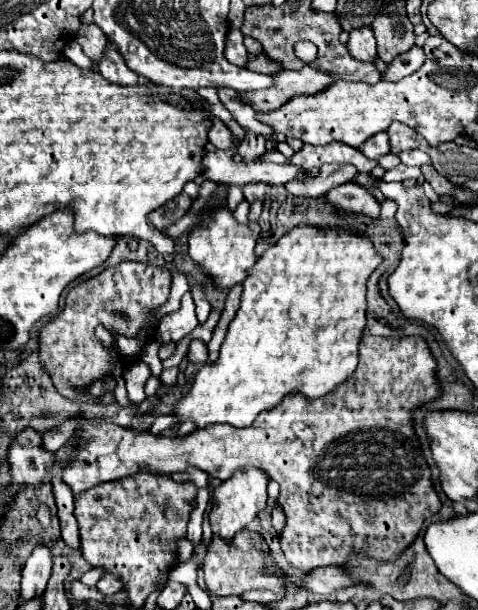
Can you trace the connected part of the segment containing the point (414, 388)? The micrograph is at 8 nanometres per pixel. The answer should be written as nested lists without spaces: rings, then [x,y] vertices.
[[[364,336],[364,346],[360,350],[360,362],[358,362],[358,368],[354,370],[354,374],[338,384],[332,392],[328,392],[324,398],[318,398],[318,400],[308,400],[300,394],[288,394],[288,398],[284,398],[276,408],[272,410],[264,410],[262,414],[258,414],[256,422],[252,426],[246,426],[246,428],[236,428],[236,426],[228,426],[228,424],[212,424],[212,426],[206,426],[206,428],[200,428],[200,430],[194,430],[192,434],[184,436],[184,438],[164,438],[164,436],[152,436],[150,432],[136,432],[136,430],[130,430],[130,428],[122,428],[114,422],[102,422],[102,420],[84,420],[84,432],[82,432],[82,438],[80,438],[80,446],[78,450],[74,452],[72,460],[66,464],[64,468],[64,474],[62,474],[62,480],[70,486],[70,490],[78,496],[82,492],[86,492],[88,488],[94,488],[102,482],[108,482],[108,480],[120,480],[124,476],[132,476],[136,474],[138,470],[152,470],[152,472],[158,472],[158,474],[172,474],[172,472],[182,472],[186,470],[188,466],[196,466],[204,472],[208,472],[210,476],[214,478],[220,478],[220,480],[228,480],[236,470],[240,468],[260,468],[262,472],[268,474],[268,478],[276,480],[280,484],[280,496],[278,496],[278,504],[282,506],[284,510],[284,516],[286,516],[286,524],[284,524],[284,530],[280,534],[280,546],[284,550],[284,556],[286,560],[296,566],[298,570],[302,570],[304,574],[312,568],[318,568],[318,566],[330,566],[330,564],[344,564],[346,562],[346,556],[352,552],[352,550],[366,550],[370,556],[378,558],[378,560],[394,560],[398,556],[400,550],[404,550],[414,538],[416,534],[420,532],[422,528],[422,522],[432,516],[434,512],[440,510],[440,500],[438,500],[438,494],[436,490],[432,488],[432,480],[430,480],[430,470],[428,470],[428,464],[426,460],[422,458],[420,454],[420,448],[418,448],[418,440],[414,436],[414,430],[412,430],[412,416],[410,416],[410,410],[412,408],[418,408],[420,404],[432,400],[438,396],[440,392],[440,386],[438,386],[438,380],[434,376],[436,372],[436,362],[430,354],[430,348],[428,344],[420,338],[420,336],[402,336],[402,338],[380,338],[380,336]]]

